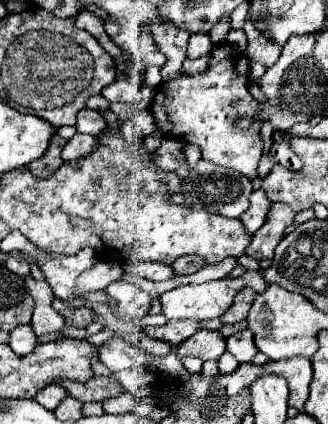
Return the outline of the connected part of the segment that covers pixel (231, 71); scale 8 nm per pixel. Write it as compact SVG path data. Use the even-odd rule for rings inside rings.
M230 42L216 44L210 52L208 68L200 74L180 74L174 80L156 86L156 94L150 106L156 128L182 144L196 144L202 152L202 160L216 166L234 168L246 178L258 178L258 162L264 150L260 136L262 122L256 120L248 130L238 126L238 118L258 116L258 102L248 92L250 60L236 50Z

